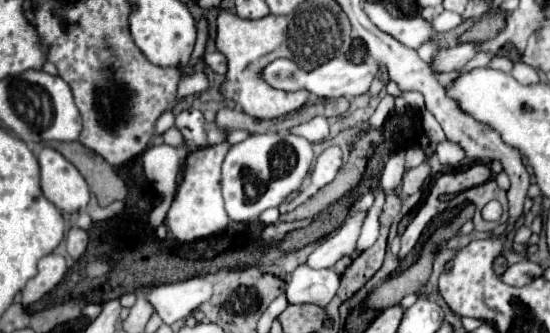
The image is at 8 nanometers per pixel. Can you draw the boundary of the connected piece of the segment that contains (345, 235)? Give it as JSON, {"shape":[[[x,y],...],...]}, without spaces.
{"shape":[[[365,194],[361,196],[353,206],[351,206],[351,214],[347,216],[347,220],[341,224],[341,228],[333,234],[327,236],[307,258],[307,266],[309,268],[333,268],[337,260],[341,260],[343,256],[351,256],[355,250],[355,242],[359,238],[359,230],[361,224],[367,216],[367,210],[371,208],[375,196],[373,194]]]}

